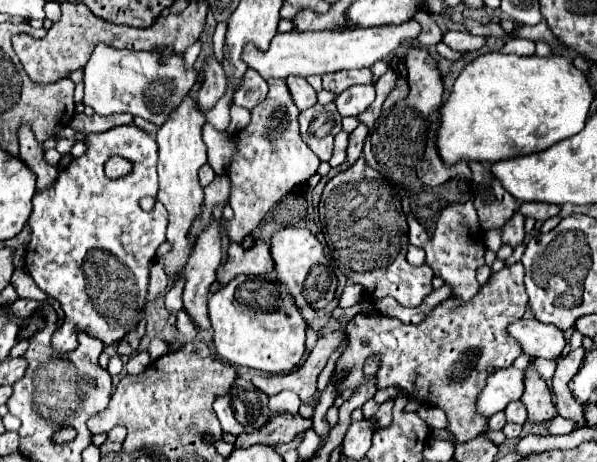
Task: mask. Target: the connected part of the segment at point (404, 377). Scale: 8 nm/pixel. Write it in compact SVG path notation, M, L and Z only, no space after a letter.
M517 262L491 274L489 284L485 284L469 302L459 300L457 296L443 300L421 324L401 324L401 320L381 312L357 314L345 328L349 345L339 358L337 368L347 368L351 372L339 388L359 388L363 382L365 360L371 354L379 354L381 368L377 372L377 386L399 386L407 398L441 408L447 414L447 432L453 442L465 444L489 430L487 418L475 412L475 400L487 374L511 366L521 354L519 344L509 338L507 326L523 318L525 308L527 294L523 286L523 264Z

